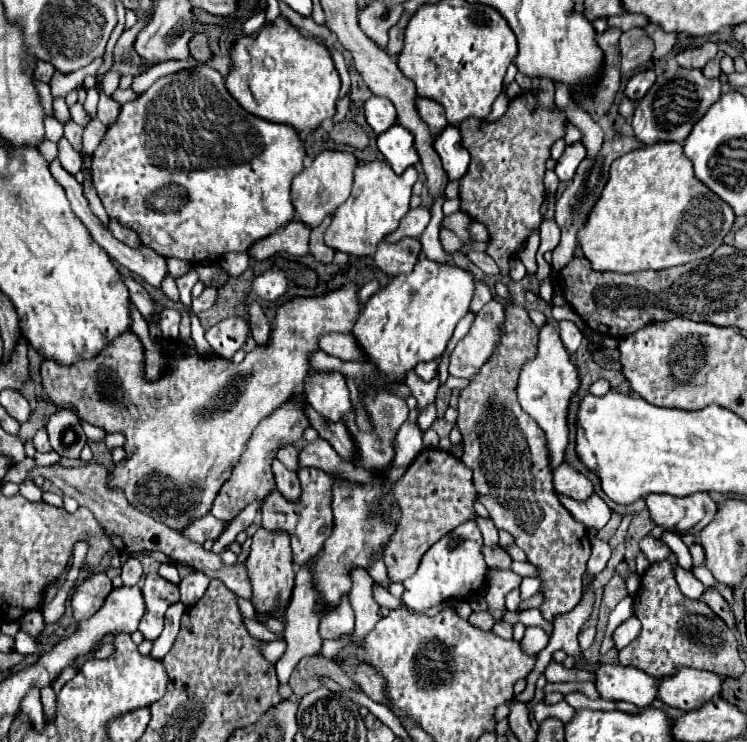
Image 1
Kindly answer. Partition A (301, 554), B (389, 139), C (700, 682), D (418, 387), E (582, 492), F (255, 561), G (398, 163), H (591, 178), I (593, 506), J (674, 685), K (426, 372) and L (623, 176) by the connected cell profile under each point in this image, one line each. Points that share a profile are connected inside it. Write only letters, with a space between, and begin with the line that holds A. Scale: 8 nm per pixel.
A
B G
C J
D
E
F
H
I
K
L

